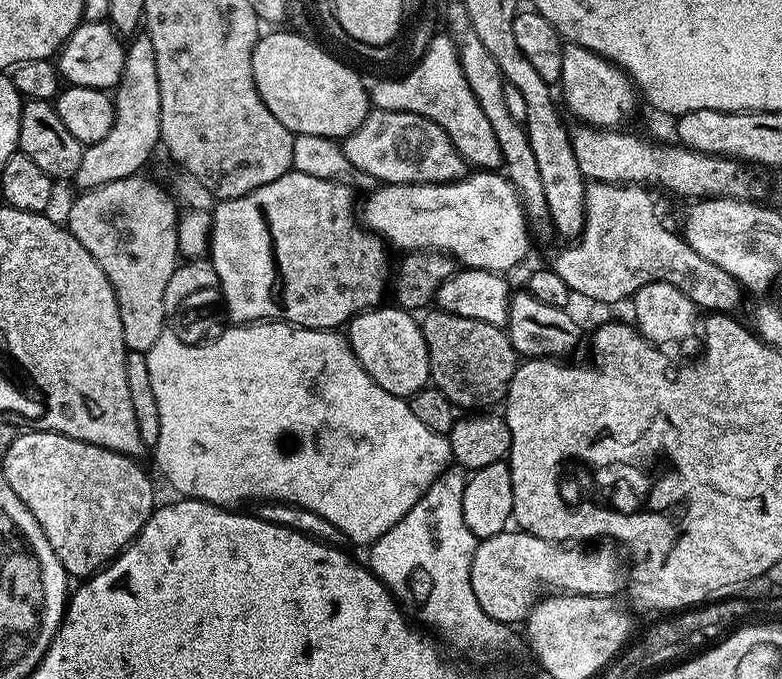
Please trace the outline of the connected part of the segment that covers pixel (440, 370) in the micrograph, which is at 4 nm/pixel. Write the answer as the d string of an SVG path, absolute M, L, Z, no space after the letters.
M439 310L425 311L423 316L420 329L426 338L431 387L442 390L460 410L488 410L491 404L499 405L508 395L508 383L518 363L507 331L490 322L478 322L478 318L462 318Z

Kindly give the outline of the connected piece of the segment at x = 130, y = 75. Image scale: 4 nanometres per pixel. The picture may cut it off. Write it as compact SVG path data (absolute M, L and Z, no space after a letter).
M136 34L127 41L124 54L124 69L122 78L114 89L114 103L116 105L116 117L114 126L106 138L87 145L82 154L82 162L78 162L78 170L74 177L77 189L87 190L97 188L110 182L118 182L127 176L135 176L143 173L144 163L155 154L160 143L160 111L162 110L162 98L158 98L158 66L154 62L154 42L146 34Z

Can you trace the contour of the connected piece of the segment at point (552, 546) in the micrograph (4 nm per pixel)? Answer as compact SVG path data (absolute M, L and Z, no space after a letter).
M505 530L494 534L494 538L479 541L470 566L470 586L474 586L478 606L482 606L482 610L486 610L486 614L498 622L509 626L523 625L542 593L555 589L552 587L559 580L564 587L561 589L579 589L576 587L580 584L584 560L568 548L571 547L561 547L559 543L519 530Z

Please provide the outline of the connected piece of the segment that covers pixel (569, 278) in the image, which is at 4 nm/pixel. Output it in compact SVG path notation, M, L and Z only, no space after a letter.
M598 180L591 181L586 190L586 222L584 223L584 231L580 233L575 242L569 243L568 248L564 248L556 256L554 267L558 278L562 278L562 282L566 282L566 286L577 297L585 296L588 300L597 300L600 304L616 304L619 300L627 301L629 298L635 296L642 286L647 284L669 284L678 290L682 290L682 294L686 294L686 298L690 298L690 302L696 304L697 309L703 310L705 313L711 314L714 312L723 312L725 314L735 313L736 307L740 304L740 292L742 293L742 286L730 274L726 274L726 270L722 270L722 266L714 266L714 262L706 262L706 258L702 258L702 254L698 254L698 250L694 250L684 239L683 235L671 232L666 225L660 221L660 216L656 213L656 204L651 200L649 189L644 186L637 186L634 184L607 184Z

